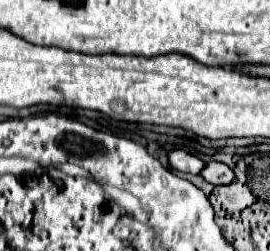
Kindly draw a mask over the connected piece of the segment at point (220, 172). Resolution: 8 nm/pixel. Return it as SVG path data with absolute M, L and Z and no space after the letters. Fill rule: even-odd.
M218 161L206 163L206 167L202 169L200 175L212 185L228 185L228 183L234 181L234 171L228 165L218 163Z

